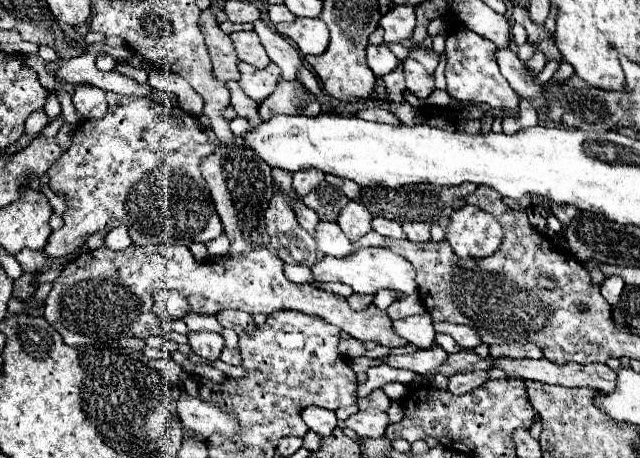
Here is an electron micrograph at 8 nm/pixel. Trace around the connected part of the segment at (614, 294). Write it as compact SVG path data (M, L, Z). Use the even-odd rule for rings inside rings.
M610 275L610 277L606 277L606 279L602 281L600 291L602 291L604 299L606 299L610 305L616 305L616 301L618 301L618 297L620 297L620 293L622 293L622 287L624 287L622 277Z

